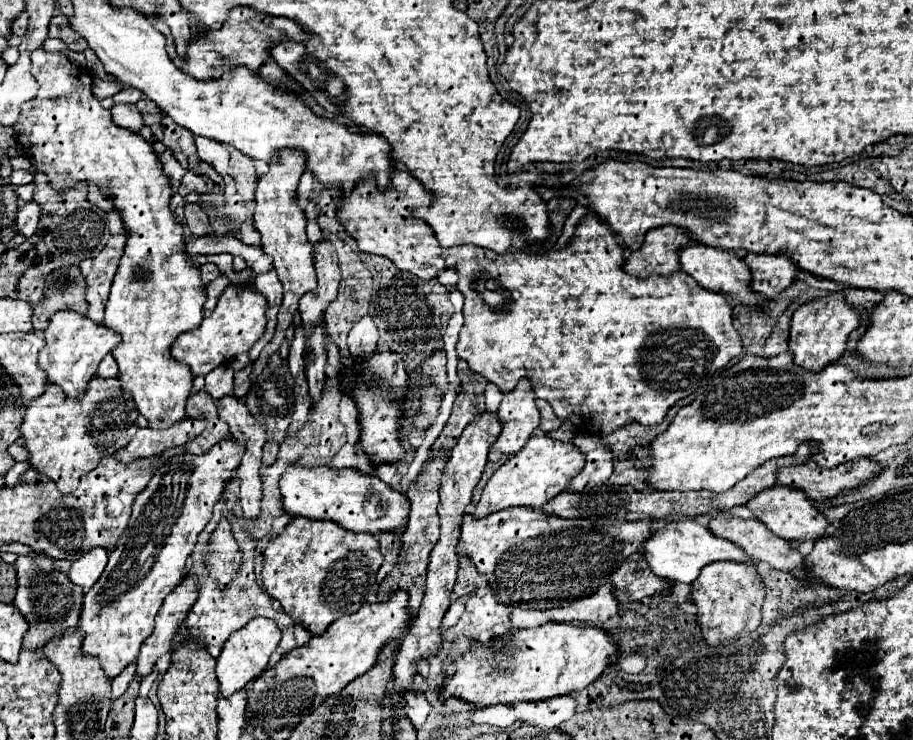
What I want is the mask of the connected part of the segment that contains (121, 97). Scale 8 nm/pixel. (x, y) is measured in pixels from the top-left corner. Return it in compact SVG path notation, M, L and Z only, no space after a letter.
M125 88L112 97L114 103L136 103L144 97L143 93L137 89Z

